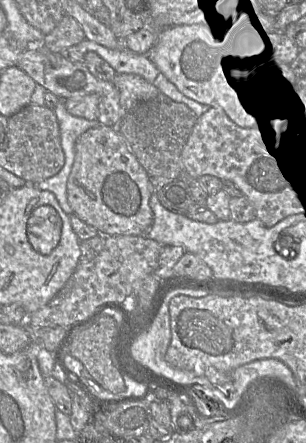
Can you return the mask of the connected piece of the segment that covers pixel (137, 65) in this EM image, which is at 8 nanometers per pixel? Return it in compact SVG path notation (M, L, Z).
M87 39L76 46L83 54L87 52L97 53L109 63L117 73L138 75L152 84L160 73L159 69L149 58L145 55L132 52L126 47L109 49Z

